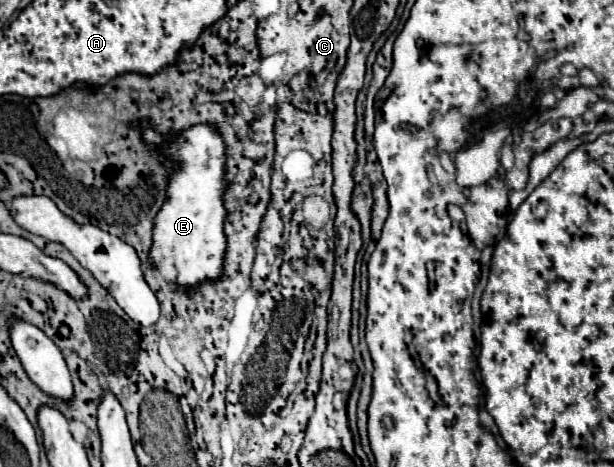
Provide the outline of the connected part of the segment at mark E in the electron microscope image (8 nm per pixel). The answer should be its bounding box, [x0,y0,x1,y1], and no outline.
[141,122,227,290]

